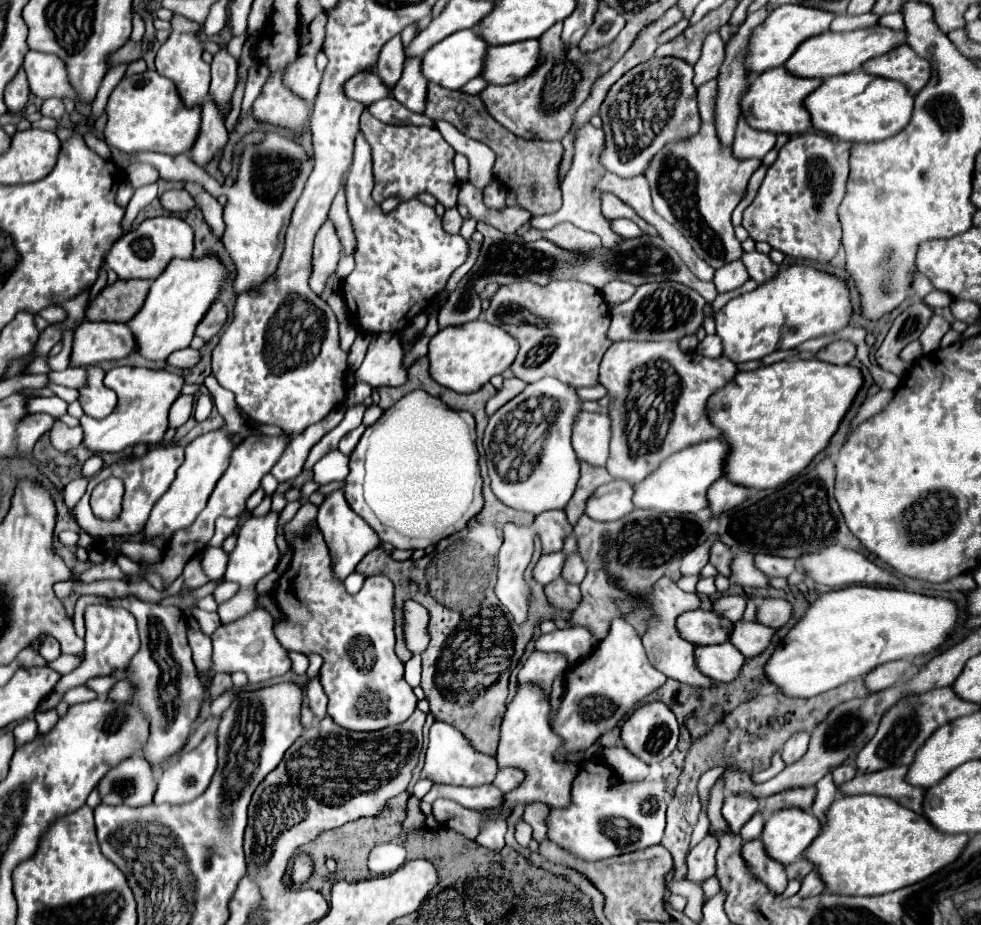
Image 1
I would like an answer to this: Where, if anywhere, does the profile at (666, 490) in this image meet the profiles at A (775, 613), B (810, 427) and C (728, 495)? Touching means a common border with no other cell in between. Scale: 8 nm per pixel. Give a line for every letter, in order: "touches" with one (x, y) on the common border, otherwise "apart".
A: apart
B: touches (728, 454)
C: touches (708, 490)

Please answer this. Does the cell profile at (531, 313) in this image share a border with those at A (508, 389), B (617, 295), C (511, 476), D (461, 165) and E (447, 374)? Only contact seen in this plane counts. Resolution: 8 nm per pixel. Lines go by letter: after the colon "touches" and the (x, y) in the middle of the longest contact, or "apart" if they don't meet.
A: touches (521, 379)
B: touches (604, 298)
C: touches (554, 377)
D: apart
E: touches (508, 333)

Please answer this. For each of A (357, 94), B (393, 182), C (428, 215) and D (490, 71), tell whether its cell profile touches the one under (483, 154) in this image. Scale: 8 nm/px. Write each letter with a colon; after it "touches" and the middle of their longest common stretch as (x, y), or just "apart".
A: apart
B: touches (445, 139)
C: apart
D: apart

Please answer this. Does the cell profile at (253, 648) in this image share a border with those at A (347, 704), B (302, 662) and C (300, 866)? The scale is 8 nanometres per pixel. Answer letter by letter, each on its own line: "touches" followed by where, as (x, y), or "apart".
A: touches (276, 637)
B: touches (291, 661)
C: apart

